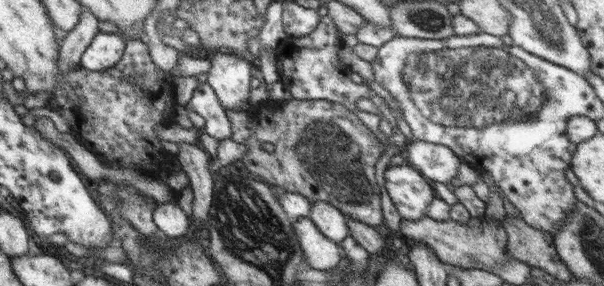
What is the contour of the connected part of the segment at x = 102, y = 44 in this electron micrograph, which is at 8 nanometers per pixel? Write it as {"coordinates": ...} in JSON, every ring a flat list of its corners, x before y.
{"coordinates":[[100,31,86,47,79,64,91,71,105,70,121,59,125,48,125,37]]}

